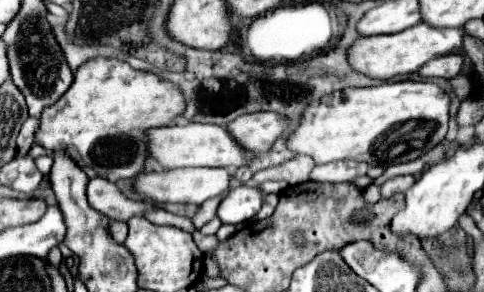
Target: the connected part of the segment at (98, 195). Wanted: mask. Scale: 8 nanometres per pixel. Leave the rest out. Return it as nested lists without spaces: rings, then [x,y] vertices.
[[[98,177],[88,181],[88,201],[96,211],[108,215],[114,221],[128,221],[130,215],[142,215],[146,209],[152,209],[150,203],[126,199],[116,183]]]

